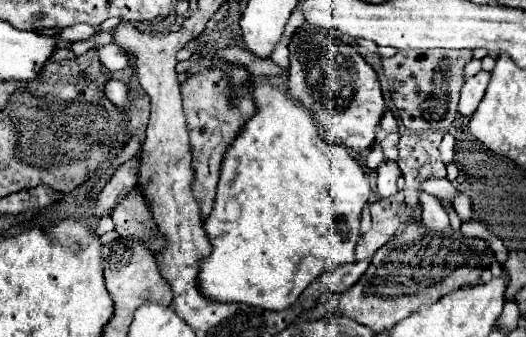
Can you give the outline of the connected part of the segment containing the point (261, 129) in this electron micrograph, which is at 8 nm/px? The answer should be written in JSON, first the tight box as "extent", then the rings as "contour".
{"extent":[198,81,372,311],"contour":[[[254,81],[256,91],[254,91],[254,101],[256,101],[256,115],[246,123],[244,131],[236,137],[236,141],[230,145],[224,165],[222,165],[222,173],[220,173],[220,181],[218,181],[218,191],[216,191],[216,205],[214,211],[210,213],[210,217],[204,221],[204,231],[212,243],[212,253],[210,257],[202,259],[200,263],[200,273],[198,273],[198,283],[200,283],[200,291],[214,301],[226,301],[226,303],[246,303],[252,307],[262,307],[262,309],[270,309],[270,311],[282,311],[286,307],[290,307],[300,293],[316,279],[320,279],[324,273],[344,265],[344,263],[352,263],[356,261],[354,257],[354,249],[360,237],[360,213],[362,207],[368,203],[368,197],[372,193],[370,189],[370,177],[364,171],[364,167],[360,167],[360,163],[356,159],[350,157],[348,149],[342,145],[332,145],[328,141],[322,139],[318,127],[314,125],[316,119],[314,115],[304,109],[298,101],[294,101],[290,95],[286,95],[284,91],[280,91],[278,87],[272,87],[270,83],[262,83],[262,81]]]}

